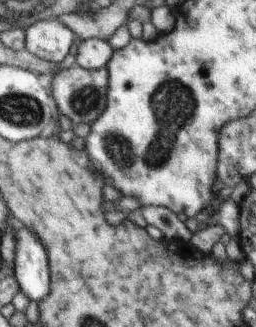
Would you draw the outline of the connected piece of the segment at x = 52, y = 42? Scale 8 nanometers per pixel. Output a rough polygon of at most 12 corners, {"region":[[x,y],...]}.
{"region":[[59,18],[25,30],[26,49],[61,63],[76,36]]}

